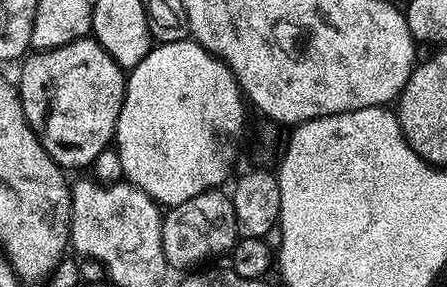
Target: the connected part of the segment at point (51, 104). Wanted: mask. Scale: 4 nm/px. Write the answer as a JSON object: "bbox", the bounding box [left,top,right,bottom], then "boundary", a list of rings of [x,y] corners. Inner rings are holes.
{"bbox":[17,38,127,168],"boundary":[[[93,38],[74,40],[48,52],[32,51],[22,61],[17,89],[29,126],[37,134],[41,146],[58,162],[60,168],[83,168],[94,165],[95,159],[114,141],[117,118],[127,89],[127,76],[106,50]]]}

